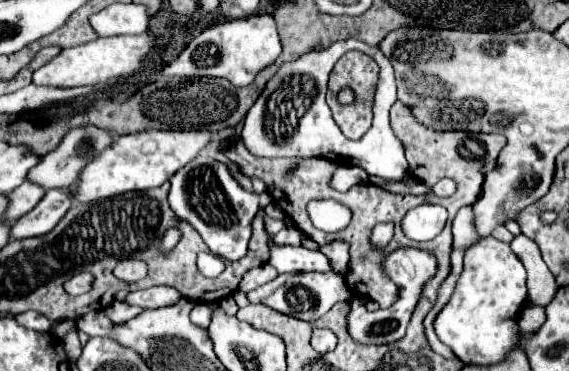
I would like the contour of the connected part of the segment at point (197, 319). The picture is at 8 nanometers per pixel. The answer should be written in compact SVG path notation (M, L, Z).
M198 303L198 305L192 309L192 313L190 313L190 320L194 325L200 325L202 329L208 329L208 325L210 325L210 315L212 315L210 307L208 307L206 303Z

